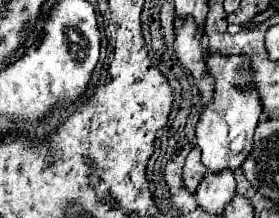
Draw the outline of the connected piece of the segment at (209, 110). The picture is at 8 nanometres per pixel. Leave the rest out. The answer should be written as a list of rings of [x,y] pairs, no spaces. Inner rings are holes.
[[[208,52],[206,64],[216,80],[214,96],[204,106],[200,120],[196,124],[196,144],[202,150],[202,164],[210,172],[218,172],[222,168],[236,170],[242,160],[250,154],[254,128],[262,114],[260,94],[254,86],[254,70],[250,66],[250,58],[242,54],[224,56],[220,52]]]

